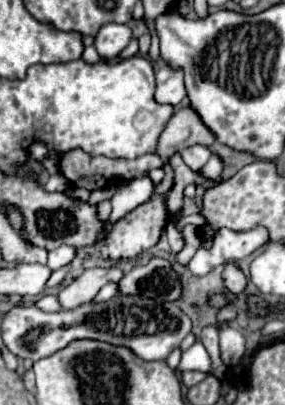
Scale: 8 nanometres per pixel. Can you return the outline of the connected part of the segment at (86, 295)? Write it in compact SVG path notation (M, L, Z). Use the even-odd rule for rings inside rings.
M117 266L85 270L77 280L73 280L67 288L63 288L59 292L57 300L63 310L77 308L85 302L91 302L107 282L119 282L121 276L123 276L123 272Z

